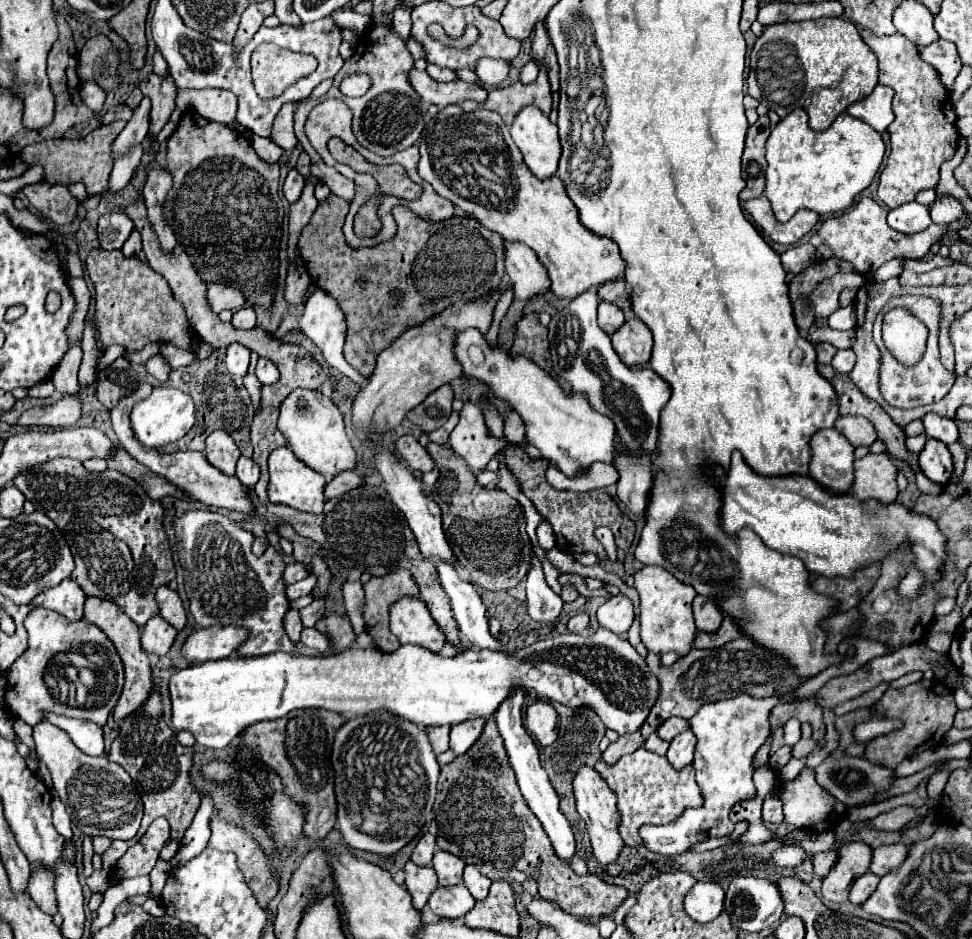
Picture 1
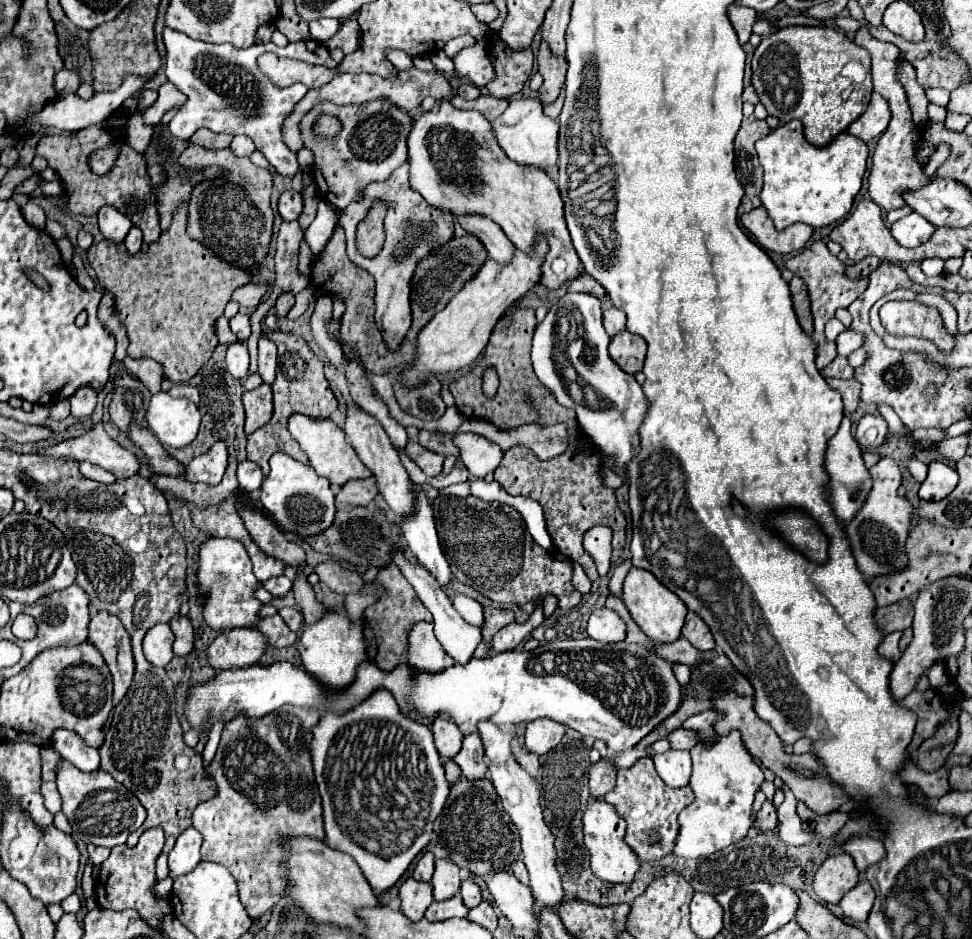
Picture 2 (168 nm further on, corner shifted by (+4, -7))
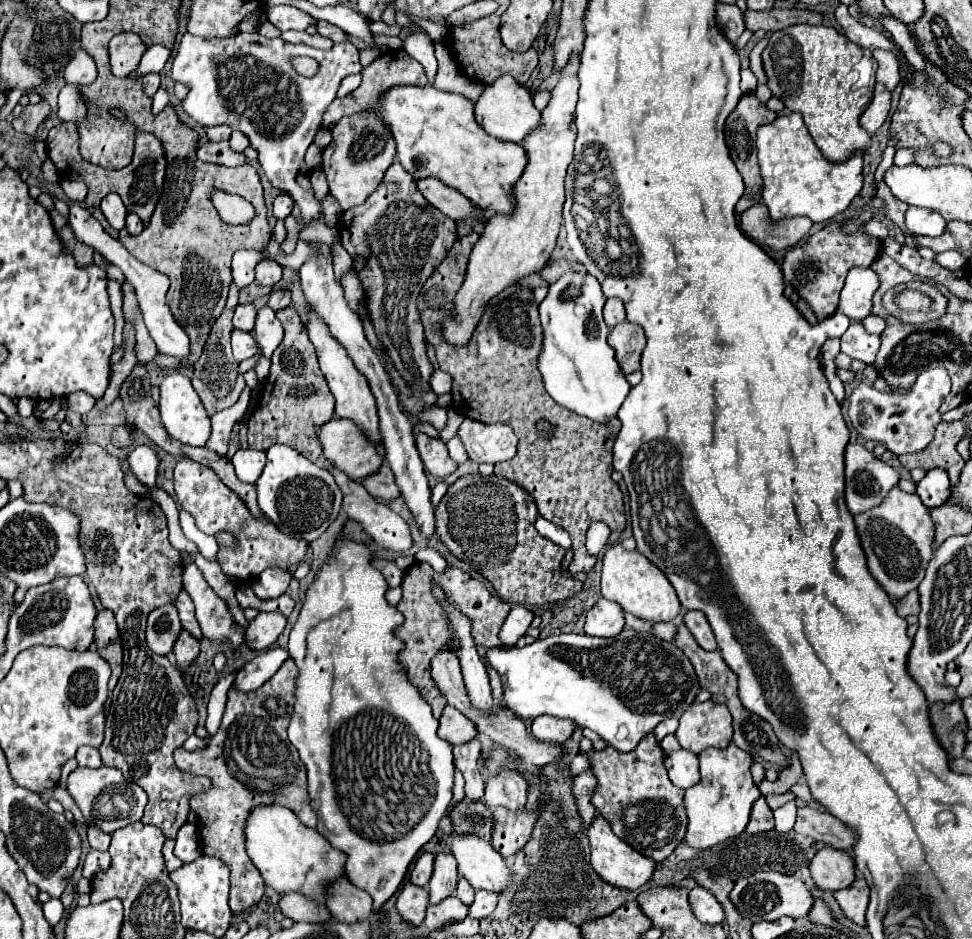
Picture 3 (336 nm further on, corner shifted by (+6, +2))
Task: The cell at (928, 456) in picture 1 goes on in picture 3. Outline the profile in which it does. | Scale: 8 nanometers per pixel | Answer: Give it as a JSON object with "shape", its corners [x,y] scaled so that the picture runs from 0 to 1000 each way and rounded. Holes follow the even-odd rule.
{"shape":[[[971,499],[953,502],[951,510],[944,514],[942,525],[953,540],[967,540],[977,529],[975,504],[971,504]]]}

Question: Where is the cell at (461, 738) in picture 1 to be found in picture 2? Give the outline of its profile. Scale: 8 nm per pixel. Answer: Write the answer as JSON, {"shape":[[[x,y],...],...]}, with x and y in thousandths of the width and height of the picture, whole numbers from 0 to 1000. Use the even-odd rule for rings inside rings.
{"shape":[[[484,782],[475,790],[475,799],[469,803],[467,812],[473,816],[477,829],[481,831],[494,831],[500,824],[500,814],[496,812],[498,807],[498,794],[492,786],[492,782]]]}

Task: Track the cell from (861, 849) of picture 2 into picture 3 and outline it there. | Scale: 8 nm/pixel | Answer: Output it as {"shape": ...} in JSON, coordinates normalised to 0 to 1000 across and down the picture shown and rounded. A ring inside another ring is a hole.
{"shape":[[[823,859],[817,885],[837,891],[840,896],[848,896],[854,902],[877,906],[883,889],[872,879],[864,876],[864,872],[856,870],[854,866],[846,866],[837,859]]]}

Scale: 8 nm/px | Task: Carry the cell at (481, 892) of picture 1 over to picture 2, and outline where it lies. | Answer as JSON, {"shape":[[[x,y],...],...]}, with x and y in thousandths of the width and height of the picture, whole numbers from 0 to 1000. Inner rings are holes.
{"shape":[[[477,937],[475,939],[475,946],[473,946],[473,952],[475,952],[475,958],[481,967],[488,967],[496,961],[496,952],[494,952],[494,946],[486,939],[486,937]]]}

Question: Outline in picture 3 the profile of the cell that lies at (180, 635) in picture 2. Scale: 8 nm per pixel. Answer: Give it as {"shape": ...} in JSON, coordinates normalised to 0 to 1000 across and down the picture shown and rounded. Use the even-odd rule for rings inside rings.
{"shape":[[[191,670],[185,672],[181,685],[179,685],[179,698],[181,698],[181,704],[183,704],[183,712],[189,715],[191,708],[195,708],[206,695],[206,683],[195,676]]]}

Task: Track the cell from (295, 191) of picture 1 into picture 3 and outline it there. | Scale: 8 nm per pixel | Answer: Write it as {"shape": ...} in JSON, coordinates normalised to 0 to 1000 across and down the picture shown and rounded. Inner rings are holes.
{"shape":[[[294,206],[286,208],[282,212],[282,229],[284,229],[284,233],[294,233],[300,227],[300,220],[302,220],[300,210],[296,210]]]}

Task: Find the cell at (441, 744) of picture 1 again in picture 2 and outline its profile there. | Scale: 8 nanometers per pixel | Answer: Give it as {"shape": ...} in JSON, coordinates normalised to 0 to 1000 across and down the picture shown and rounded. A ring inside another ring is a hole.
{"shape":[[[449,765],[447,773],[444,773],[444,780],[447,780],[447,792],[455,805],[455,809],[465,809],[471,799],[475,797],[475,780],[473,775],[463,769],[461,765]]]}

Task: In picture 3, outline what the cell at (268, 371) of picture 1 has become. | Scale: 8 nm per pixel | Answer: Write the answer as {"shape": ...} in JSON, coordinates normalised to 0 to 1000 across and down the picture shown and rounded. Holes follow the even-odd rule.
{"shape":[[[272,325],[265,335],[263,335],[263,346],[261,346],[261,361],[265,363],[267,372],[270,372],[270,378],[274,382],[280,380],[282,372],[288,367],[290,363],[290,357],[292,357],[292,350],[288,346],[288,342],[284,340],[284,333]]]}

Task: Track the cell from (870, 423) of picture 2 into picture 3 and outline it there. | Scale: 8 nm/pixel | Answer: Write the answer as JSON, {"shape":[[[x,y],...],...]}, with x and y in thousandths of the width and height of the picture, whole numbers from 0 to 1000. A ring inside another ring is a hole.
{"shape":[[[953,393],[947,397],[942,408],[934,416],[918,416],[918,419],[905,419],[895,410],[885,410],[874,421],[874,433],[872,442],[877,448],[877,455],[891,468],[912,472],[912,476],[920,485],[928,482],[940,482],[949,480],[961,463],[961,455],[969,448],[967,446],[967,429],[977,419],[977,401],[973,393]]]}

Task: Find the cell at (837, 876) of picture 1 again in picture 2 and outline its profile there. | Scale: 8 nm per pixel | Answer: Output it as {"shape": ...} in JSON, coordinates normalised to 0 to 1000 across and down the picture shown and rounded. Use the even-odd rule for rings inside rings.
{"shape":[[[872,909],[852,912],[835,935],[835,946],[846,961],[862,963],[866,954],[877,948],[885,937],[877,914]]]}

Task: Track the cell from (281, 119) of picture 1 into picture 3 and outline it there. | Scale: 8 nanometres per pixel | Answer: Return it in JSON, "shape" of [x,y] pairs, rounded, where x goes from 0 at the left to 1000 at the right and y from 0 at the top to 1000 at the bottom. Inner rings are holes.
{"shape":[[[409,52],[409,54],[401,54],[389,63],[385,63],[379,71],[372,73],[372,88],[366,97],[362,97],[360,101],[356,101],[354,105],[348,105],[342,108],[342,112],[337,112],[337,116],[333,118],[333,129],[331,129],[331,137],[337,137],[337,133],[346,131],[350,125],[356,125],[356,122],[364,122],[364,120],[370,120],[372,116],[383,116],[391,110],[391,103],[395,103],[395,99],[407,91],[430,91],[430,93],[436,93],[440,88],[438,84],[438,78],[436,78],[436,71],[424,61],[420,59],[416,52]]]}

